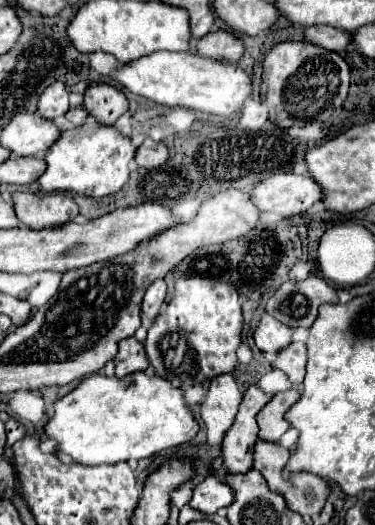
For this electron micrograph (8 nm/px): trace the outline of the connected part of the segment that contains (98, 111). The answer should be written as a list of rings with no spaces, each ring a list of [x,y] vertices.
[[[94,84],[84,94],[84,108],[96,122],[114,124],[128,110],[128,100],[110,84]]]

